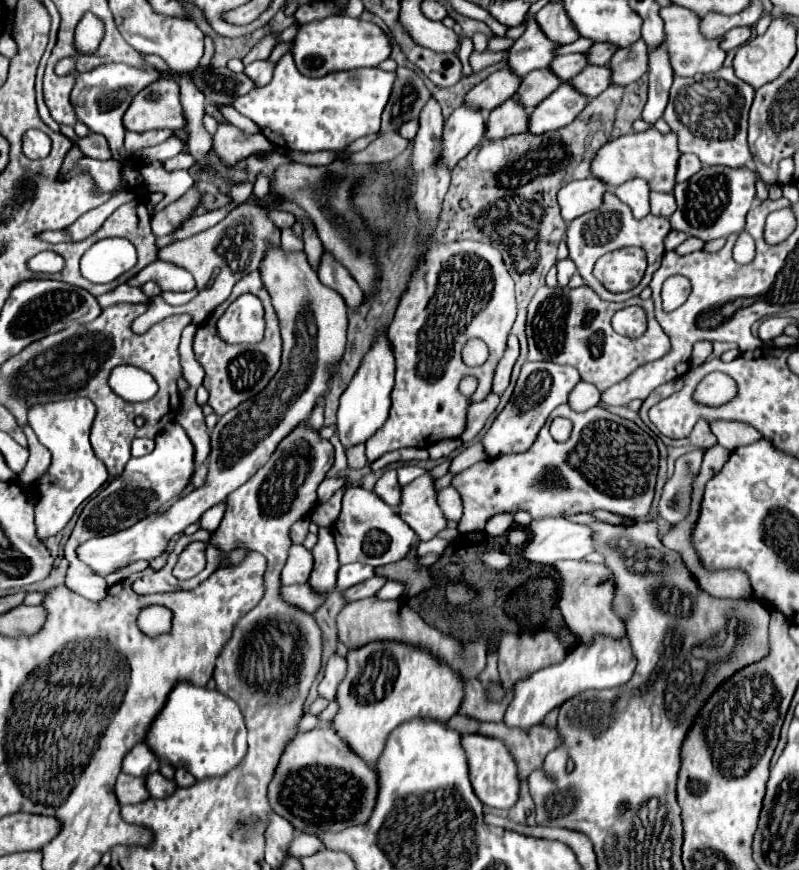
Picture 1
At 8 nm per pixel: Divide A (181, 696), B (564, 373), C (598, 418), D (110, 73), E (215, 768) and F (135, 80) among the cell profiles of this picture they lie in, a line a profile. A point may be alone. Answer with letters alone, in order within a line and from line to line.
A E
B
C
D F

